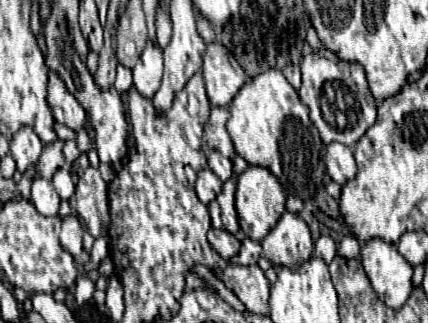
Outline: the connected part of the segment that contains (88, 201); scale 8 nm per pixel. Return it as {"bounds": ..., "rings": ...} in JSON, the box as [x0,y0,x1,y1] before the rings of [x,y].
{"bounds":[73,167,107,237],"rings":[[[89,167],[77,181],[73,209],[85,219],[87,229],[93,237],[101,235],[101,217],[97,207],[101,201],[107,201],[107,183],[101,179],[97,169]]]}

